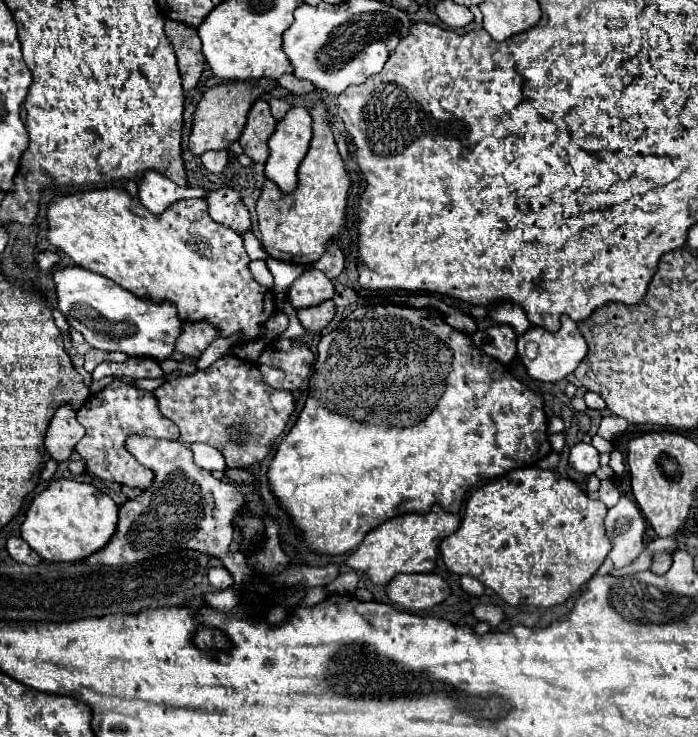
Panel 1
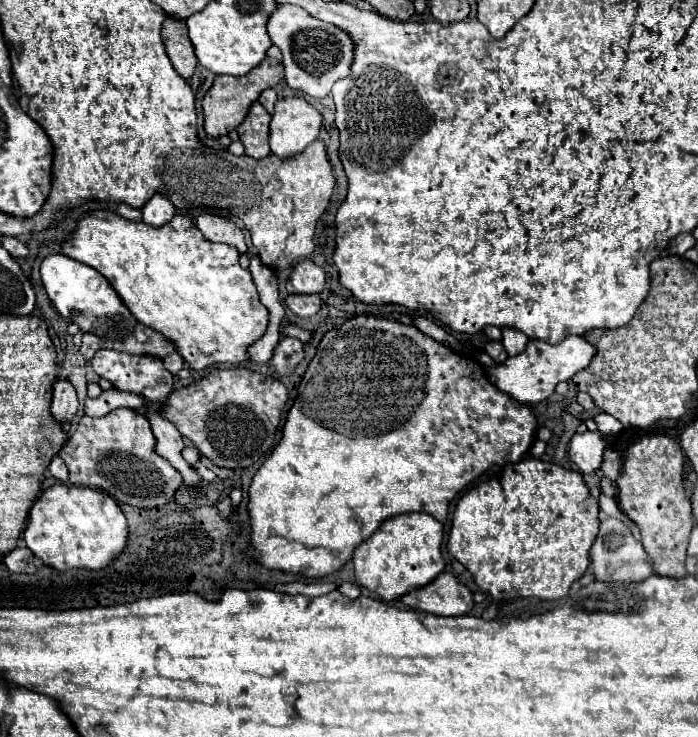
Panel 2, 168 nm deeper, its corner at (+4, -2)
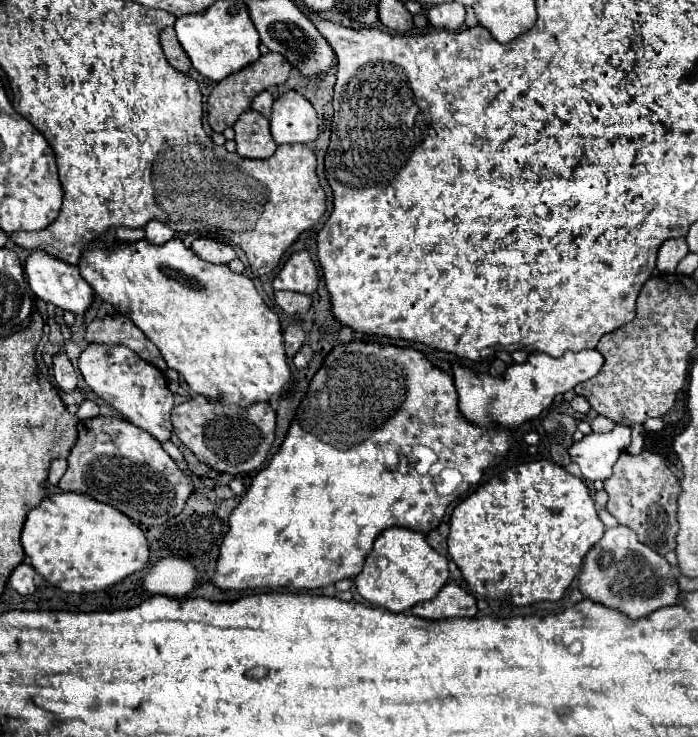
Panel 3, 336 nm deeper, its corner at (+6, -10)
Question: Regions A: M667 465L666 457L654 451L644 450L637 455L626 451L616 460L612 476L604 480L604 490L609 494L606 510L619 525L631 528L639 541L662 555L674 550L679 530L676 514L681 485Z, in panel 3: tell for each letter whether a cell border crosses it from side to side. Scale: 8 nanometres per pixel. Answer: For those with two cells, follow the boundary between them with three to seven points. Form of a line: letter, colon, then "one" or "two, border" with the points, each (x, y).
A: one

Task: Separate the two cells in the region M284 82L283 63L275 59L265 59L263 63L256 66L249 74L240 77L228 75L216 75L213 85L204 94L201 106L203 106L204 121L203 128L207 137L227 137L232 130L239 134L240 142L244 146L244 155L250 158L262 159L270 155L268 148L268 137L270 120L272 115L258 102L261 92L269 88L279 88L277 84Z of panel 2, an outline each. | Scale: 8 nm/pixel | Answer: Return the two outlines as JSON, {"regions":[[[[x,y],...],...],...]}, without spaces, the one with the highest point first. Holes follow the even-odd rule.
{"regions":[[[[265,59],[263,63],[256,66],[249,74],[240,77],[228,75],[216,75],[213,85],[204,94],[201,106],[203,106],[204,121],[203,128],[207,137],[218,138],[227,137],[226,135],[237,127],[247,116],[249,107],[257,102],[261,92],[269,88],[279,88],[277,84],[284,82],[283,63],[276,62],[275,59]]],[[[254,102],[243,123],[236,128],[240,142],[244,146],[244,155],[262,159],[270,155],[268,137],[272,115],[260,102]]]]}

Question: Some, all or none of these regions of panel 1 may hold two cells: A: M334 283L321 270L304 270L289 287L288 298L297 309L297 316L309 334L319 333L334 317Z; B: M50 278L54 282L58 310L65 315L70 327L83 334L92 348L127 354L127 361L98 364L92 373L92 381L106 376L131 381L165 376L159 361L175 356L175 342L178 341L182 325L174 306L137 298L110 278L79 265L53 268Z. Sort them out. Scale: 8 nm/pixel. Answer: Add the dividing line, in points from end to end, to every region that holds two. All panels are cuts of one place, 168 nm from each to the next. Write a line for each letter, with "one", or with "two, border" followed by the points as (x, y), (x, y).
A: two, border (331, 299), (329, 298), (297, 310)
B: two, border (128, 357), (145, 356), (152, 357), (158, 361)

